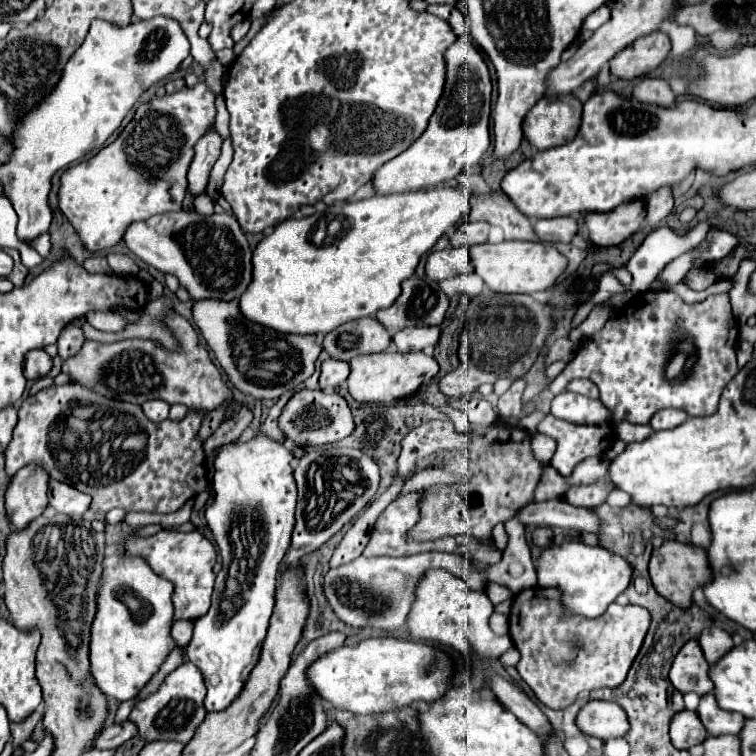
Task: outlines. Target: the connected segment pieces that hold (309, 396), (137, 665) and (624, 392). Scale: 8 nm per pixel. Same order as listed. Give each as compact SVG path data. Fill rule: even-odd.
M300 391L296 393L280 417L280 429L288 439L294 439L298 445L324 445L340 441L354 431L354 419L348 403L338 393L324 391Z
M122 543L118 545L116 553L108 555L104 559L104 575L102 575L102 585L98 593L98 613L92 623L92 641L90 641L90 669L92 675L98 683L98 687L108 695L118 701L130 701L134 699L144 685L152 679L152 675L160 669L168 653L176 647L174 639L170 637L170 627L172 627L172 583L154 575L150 567L146 565L144 559L122 559L124 551L120 549Z
M644 291L636 299L636 303L624 311L624 315L620 319L618 319L618 315L614 319L608 319L606 325L598 333L590 335L588 339L584 339L580 343L572 361L552 381L550 391L554 395L558 395L558 393L566 391L566 385L572 379L590 379L600 389L600 401L610 411L614 423L622 423L622 421L648 423L656 411L668 409L668 407L682 409L690 417L714 415L714 411L718 411L718 401L720 401L724 387L738 373L736 349L734 349L736 341L738 341L738 323L730 309L728 293L710 295L700 303L684 303L682 297L676 295L674 291ZM686 337L694 339L696 361L694 361L692 369L688 371L688 375L684 377L684 381L672 383L664 375L668 359L670 359L670 351L678 341L682 341Z

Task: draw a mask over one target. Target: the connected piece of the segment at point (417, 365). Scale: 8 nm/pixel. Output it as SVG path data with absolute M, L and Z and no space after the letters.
M384 351L376 355L358 355L350 361L348 393L360 403L392 403L396 399L416 393L422 385L438 373L438 363L434 357L420 353L398 353Z

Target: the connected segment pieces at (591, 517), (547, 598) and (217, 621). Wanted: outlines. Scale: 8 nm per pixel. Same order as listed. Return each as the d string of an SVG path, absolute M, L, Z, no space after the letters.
M550 499L542 503L528 503L516 515L524 525L538 525L538 527L560 527L572 529L578 533L598 533L600 519L594 509L574 507L564 499Z
M532 587L514 597L510 611L510 637L520 651L520 661L516 665L520 677L530 685L536 697L550 709L566 709L576 701L582 691L592 691L600 687L618 687L624 683L640 647L650 627L650 613L638 605L618 605L612 603L604 615L598 619L586 619L580 615L564 615L562 595L554 589Z
M256 433L250 441L246 443L238 443L238 441L232 441L232 443L226 443L220 447L216 459L214 459L214 499L206 505L206 511L204 511L204 517L206 517L206 523L214 535L214 541L220 549L220 555L222 555L222 571L216 575L216 585L212 593L212 607L210 611L194 621L193 636L190 645L186 647L186 657L202 671L204 679L206 679L206 699L204 699L204 707L208 713L212 711L224 711L226 707L230 707L230 703L242 693L244 689L244 683L250 675L250 671L254 669L254 665L258 663L260 659L260 649L262 649L262 643L264 643L264 637L266 637L266 631L268 631L268 621L270 621L270 615L272 615L272 593L274 593L274 583L276 583L276 577L278 577L278 571L280 571L280 565L282 565L282 559L284 559L284 551L288 549L290 545L290 535L292 535L292 529L294 529L294 507L296 507L296 483L294 483L294 475L292 475L292 451L288 451L282 443L266 437L264 433Z

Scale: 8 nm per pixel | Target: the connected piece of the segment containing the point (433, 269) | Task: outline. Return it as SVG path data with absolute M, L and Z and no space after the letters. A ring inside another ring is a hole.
M452 243L444 251L434 251L426 261L426 275L434 281L450 279L460 273L472 273L474 265L470 259L470 251L466 247L452 247Z

